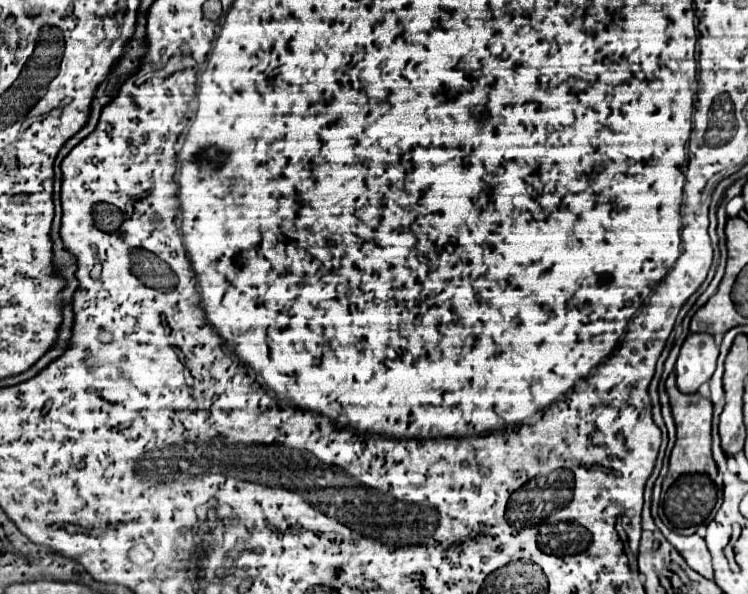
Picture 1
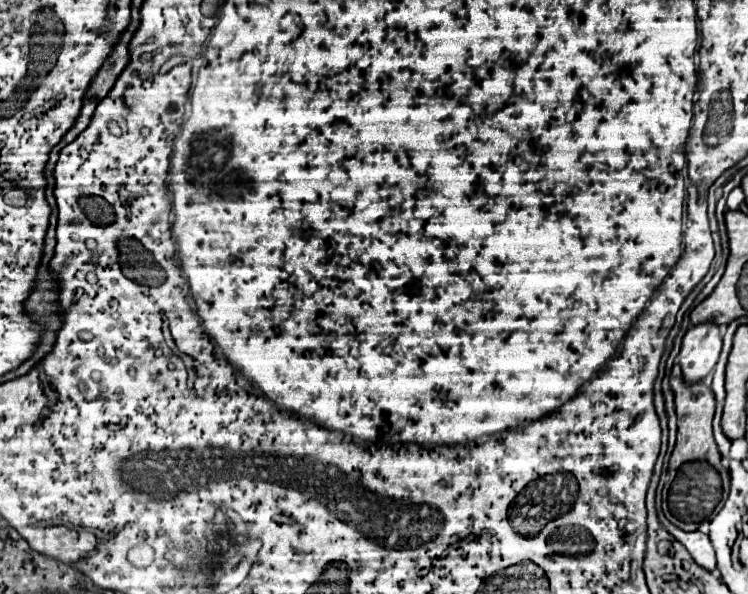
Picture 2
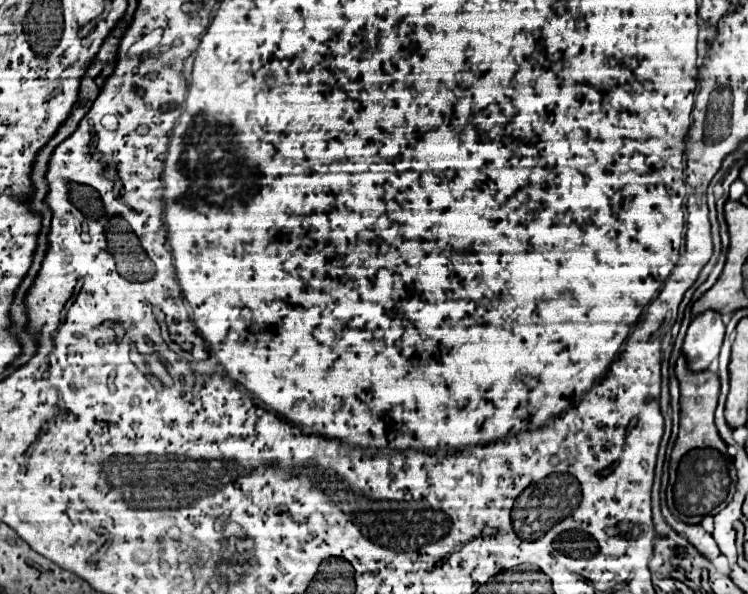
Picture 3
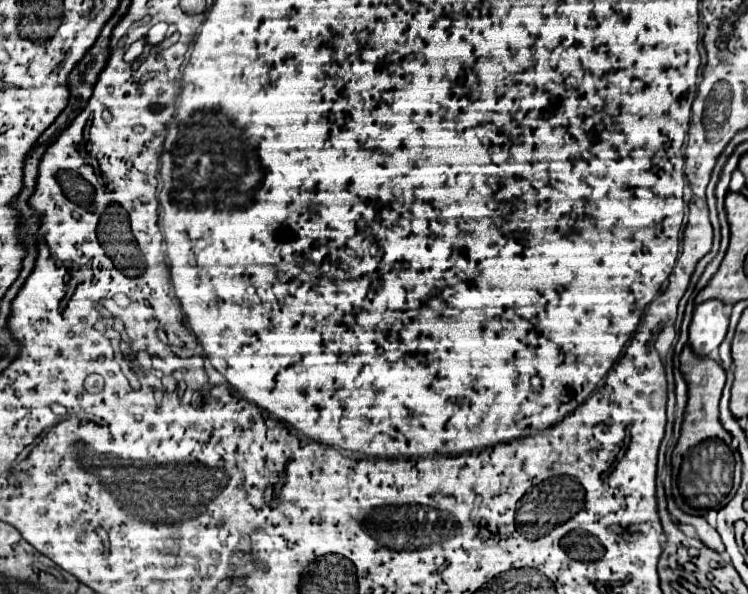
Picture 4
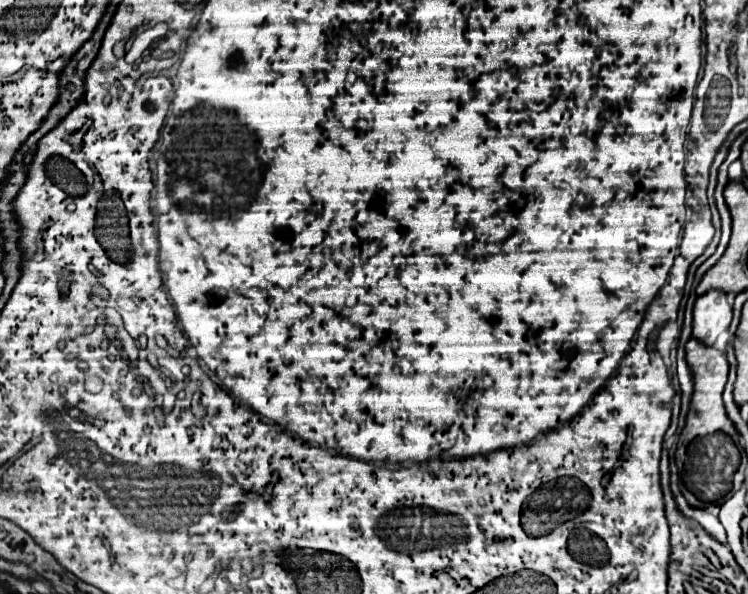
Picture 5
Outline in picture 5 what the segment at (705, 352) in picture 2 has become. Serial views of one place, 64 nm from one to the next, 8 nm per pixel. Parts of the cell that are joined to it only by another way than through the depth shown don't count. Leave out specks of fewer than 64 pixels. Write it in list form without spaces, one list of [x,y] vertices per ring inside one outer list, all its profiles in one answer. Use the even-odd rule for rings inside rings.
[[[708,292],[700,296],[694,304],[694,324],[692,338],[704,346],[714,346],[716,338],[728,330],[732,322],[732,306],[724,292]]]

